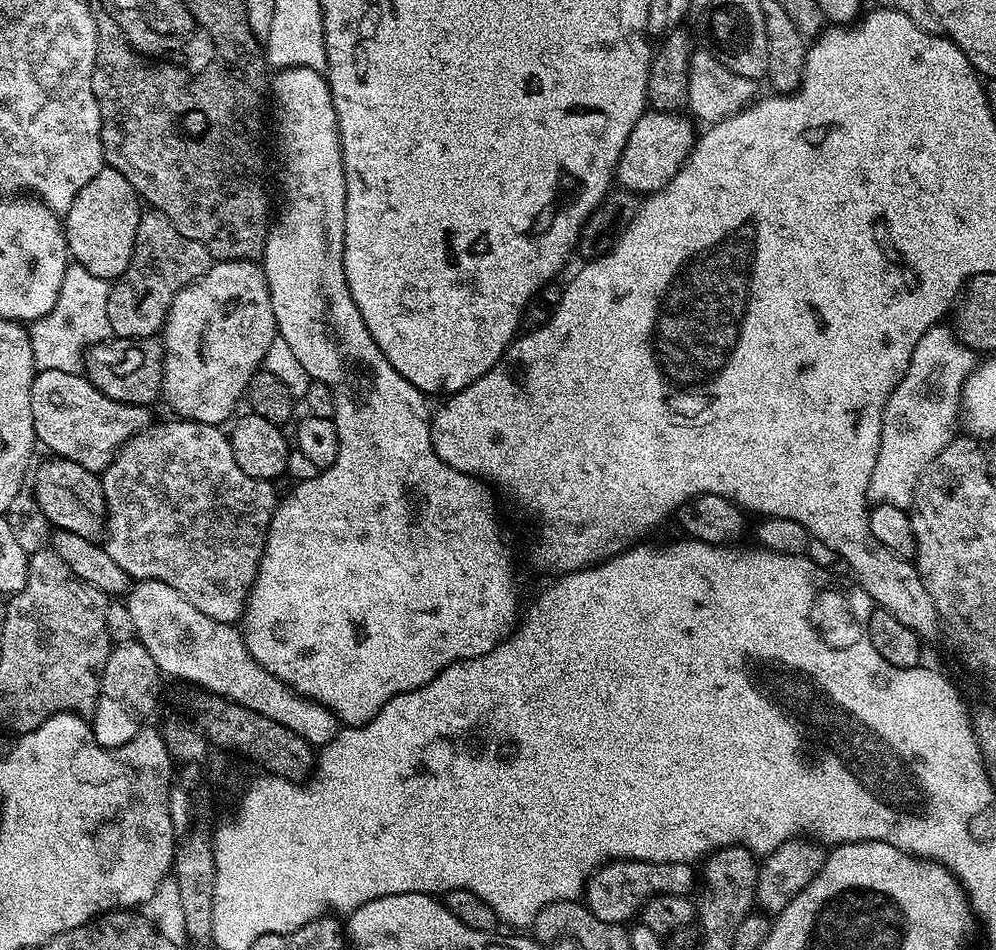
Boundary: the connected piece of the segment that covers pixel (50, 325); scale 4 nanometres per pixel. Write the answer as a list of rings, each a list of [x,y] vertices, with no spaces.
[[[69,263],[62,278],[58,302],[40,320],[31,325],[32,349],[37,369],[57,368],[67,372],[84,372],[84,357],[89,348],[113,339],[110,314],[106,314],[109,281],[90,274],[80,264]]]

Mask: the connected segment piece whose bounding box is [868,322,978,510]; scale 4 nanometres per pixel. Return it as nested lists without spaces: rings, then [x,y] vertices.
[[[941,322],[930,326],[922,338],[914,346],[914,354],[910,358],[910,366],[898,382],[898,386],[890,394],[890,398],[882,413],[882,438],[878,446],[878,462],[874,462],[874,474],[870,474],[868,499],[876,504],[889,504],[905,510],[912,507],[912,495],[918,486],[918,478],[922,478],[922,470],[942,454],[942,450],[953,440],[955,428],[961,419],[960,395],[964,389],[966,378],[976,369],[977,353],[967,348],[956,336],[947,323]]]

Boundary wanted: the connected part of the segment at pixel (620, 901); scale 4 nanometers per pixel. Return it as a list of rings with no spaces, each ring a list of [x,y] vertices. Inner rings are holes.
[[[609,860],[601,864],[591,876],[587,877],[586,887],[582,893],[588,909],[594,914],[594,918],[602,918],[602,922],[610,922],[621,926],[635,921],[640,915],[642,902],[651,900],[653,896],[688,896],[691,888],[698,884],[698,872],[692,864],[682,862],[658,862],[651,864],[645,860]]]

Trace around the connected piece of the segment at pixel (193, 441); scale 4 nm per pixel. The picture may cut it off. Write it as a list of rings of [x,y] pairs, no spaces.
[[[191,418],[171,419],[165,424],[153,423],[144,431],[131,436],[116,453],[110,466],[104,469],[102,483],[108,514],[106,531],[102,537],[102,547],[106,550],[106,554],[110,554],[110,558],[114,558],[114,562],[118,562],[118,566],[122,566],[122,570],[132,574],[140,571],[138,576],[141,580],[166,582],[166,586],[174,586],[174,590],[178,590],[178,594],[182,594],[182,598],[186,598],[186,602],[190,602],[190,606],[198,606],[198,610],[202,610],[202,614],[206,614],[206,618],[214,618],[214,622],[235,625],[243,617],[244,608],[248,604],[248,596],[252,593],[252,583],[256,580],[258,566],[262,562],[270,522],[274,518],[278,503],[275,488],[277,485],[271,480],[250,478],[250,474],[246,474],[246,470],[242,470],[242,466],[238,466],[238,462],[234,462],[232,441],[229,433],[223,427],[214,424],[199,424]]]

